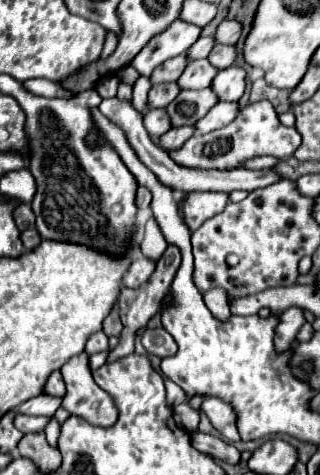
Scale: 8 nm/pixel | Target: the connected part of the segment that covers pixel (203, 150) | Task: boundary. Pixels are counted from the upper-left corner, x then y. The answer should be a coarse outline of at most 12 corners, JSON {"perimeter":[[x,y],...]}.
{"perimeter":[[268,100],[170,152],[188,168],[228,170],[264,154],[290,158],[298,130]]}

